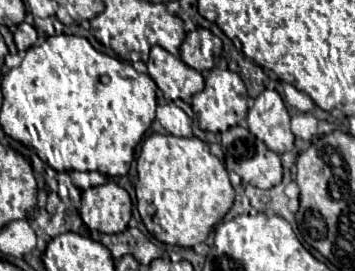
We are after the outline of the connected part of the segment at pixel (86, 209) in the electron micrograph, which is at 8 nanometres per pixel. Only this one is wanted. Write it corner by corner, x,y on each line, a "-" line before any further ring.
107,182
81,194
79,214
89,230
117,234
127,228
131,218
131,198
121,186

